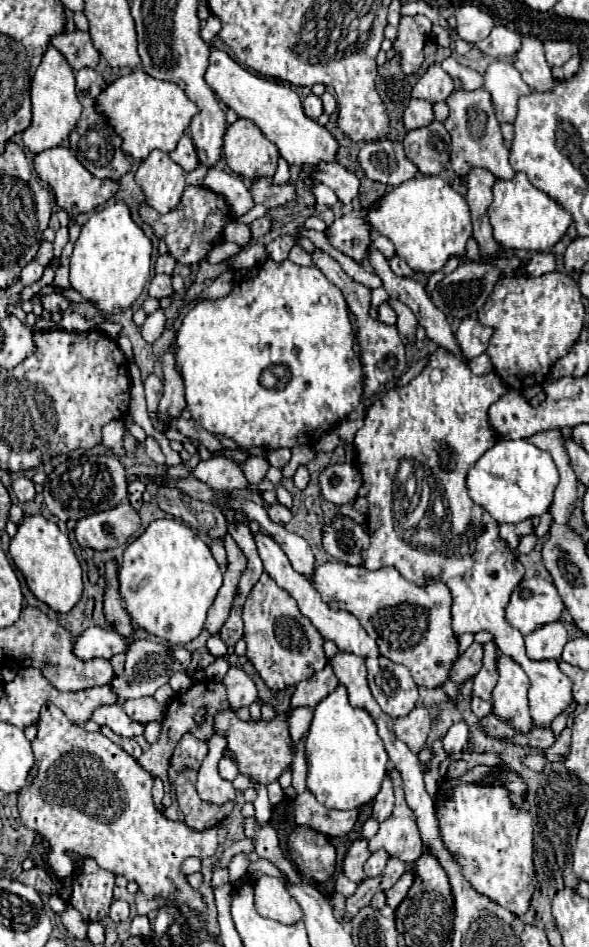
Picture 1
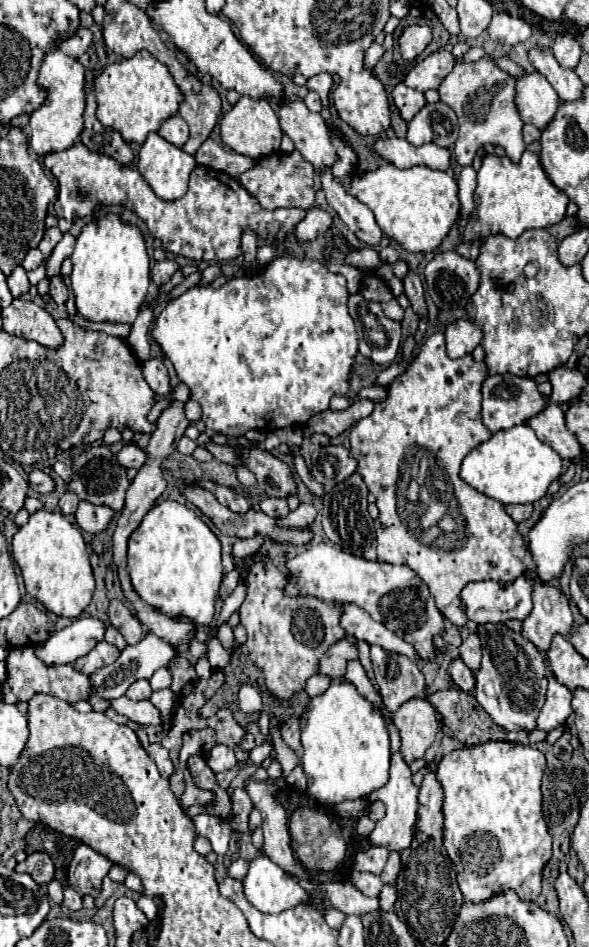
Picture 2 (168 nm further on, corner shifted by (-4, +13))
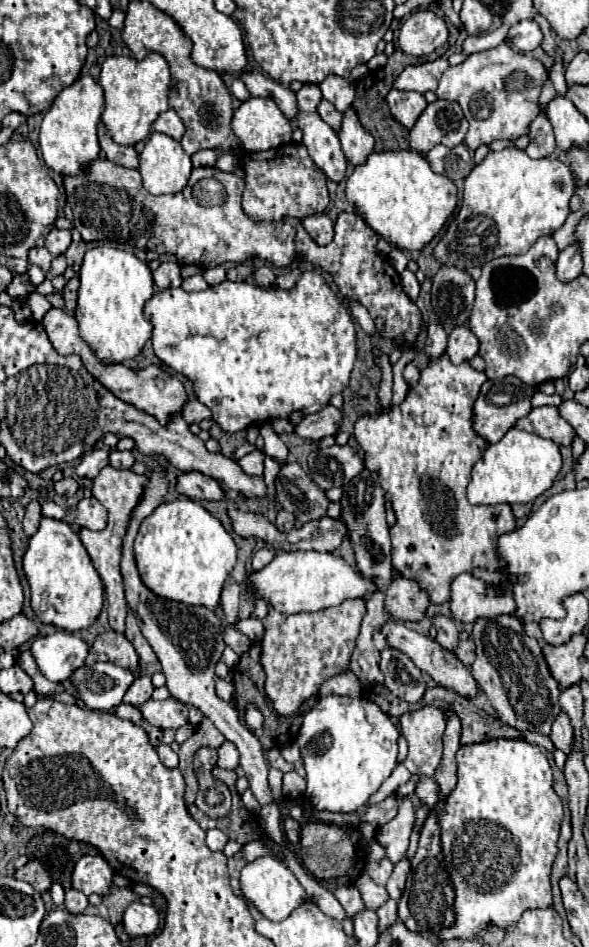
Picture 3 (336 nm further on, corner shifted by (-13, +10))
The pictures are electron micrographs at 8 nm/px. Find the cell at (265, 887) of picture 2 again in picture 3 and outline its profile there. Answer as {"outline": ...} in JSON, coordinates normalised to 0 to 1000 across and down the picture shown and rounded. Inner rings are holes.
{"outline":[[[458,903],[438,905],[428,911],[421,911],[411,918],[407,935],[411,935],[414,947],[421,951],[428,951],[435,956],[435,960],[448,968],[455,968],[458,973],[479,973],[479,970],[486,970],[503,958],[509,958],[520,951],[520,941],[506,932],[506,928],[496,924],[496,920],[482,911],[475,911],[472,907],[465,907]]]}

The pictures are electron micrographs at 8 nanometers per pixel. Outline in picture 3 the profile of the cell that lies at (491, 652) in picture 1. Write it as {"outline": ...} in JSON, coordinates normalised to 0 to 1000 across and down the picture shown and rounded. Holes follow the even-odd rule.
{"outline":[[[801,675],[781,677],[774,690],[778,690],[778,696],[781,696],[788,702],[798,704],[798,702],[805,700],[805,696],[808,696],[808,681],[805,681],[805,677],[801,677]]]}

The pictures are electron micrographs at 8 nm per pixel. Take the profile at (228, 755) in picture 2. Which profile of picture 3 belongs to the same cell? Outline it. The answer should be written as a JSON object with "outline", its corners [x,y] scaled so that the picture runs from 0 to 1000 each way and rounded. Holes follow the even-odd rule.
{"outline":[[[384,782],[374,791],[370,791],[370,810],[377,812],[401,812],[404,810],[404,791],[397,791],[397,787],[390,787],[390,782]]]}

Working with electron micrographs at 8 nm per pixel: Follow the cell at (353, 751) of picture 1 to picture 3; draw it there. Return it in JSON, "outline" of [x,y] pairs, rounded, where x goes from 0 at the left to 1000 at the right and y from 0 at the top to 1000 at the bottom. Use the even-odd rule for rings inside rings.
{"outline":[[[560,734],[520,753],[506,787],[520,810],[520,839],[543,856],[601,859],[662,820],[672,810],[676,770],[662,757],[618,736]]]}

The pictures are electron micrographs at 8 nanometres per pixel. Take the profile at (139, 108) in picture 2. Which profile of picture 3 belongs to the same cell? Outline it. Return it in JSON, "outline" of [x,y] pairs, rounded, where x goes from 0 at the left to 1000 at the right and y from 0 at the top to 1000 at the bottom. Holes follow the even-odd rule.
{"outline":[[[255,56],[248,62],[234,64],[228,60],[183,60],[173,67],[173,77],[166,83],[177,94],[177,119],[173,128],[187,145],[204,153],[231,153],[258,140],[258,130],[272,119],[285,117],[285,98],[292,94],[292,79],[282,62],[272,56]]]}

